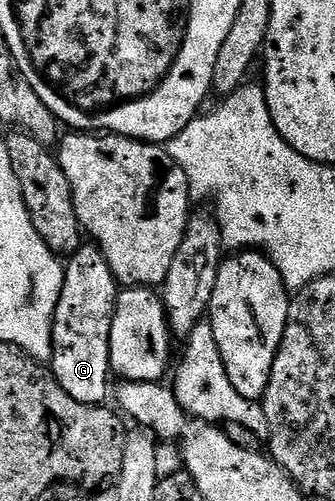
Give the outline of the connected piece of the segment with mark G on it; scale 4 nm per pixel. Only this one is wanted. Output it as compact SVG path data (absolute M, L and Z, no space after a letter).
M83 245L64 264L65 280L53 314L53 376L75 401L98 405L110 398L109 334L119 284L111 273L100 247Z

